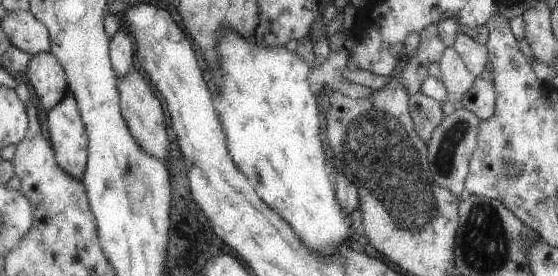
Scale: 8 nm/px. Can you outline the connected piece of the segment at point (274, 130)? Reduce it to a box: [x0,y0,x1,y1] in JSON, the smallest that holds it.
[213,28,351,258]

